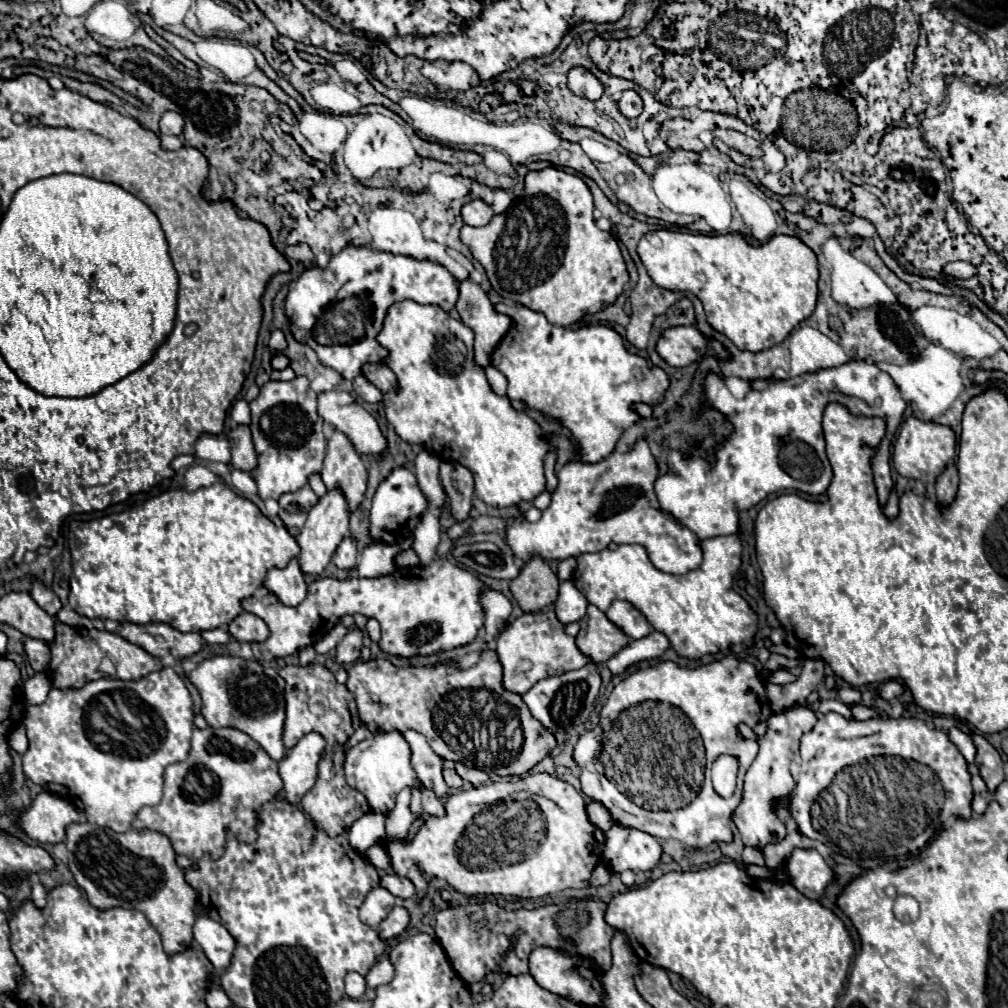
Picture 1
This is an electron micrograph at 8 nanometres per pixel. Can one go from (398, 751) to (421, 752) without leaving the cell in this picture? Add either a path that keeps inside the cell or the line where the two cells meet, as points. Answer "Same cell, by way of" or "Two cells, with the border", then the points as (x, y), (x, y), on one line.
Two cells, with the border (403, 733), (404, 738), (406, 739), (406, 742), (408, 742), (411, 750), (411, 765), (413, 771), (416, 773), (417, 781), (421, 784), (421, 787)

